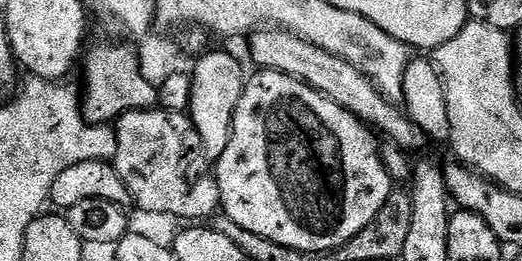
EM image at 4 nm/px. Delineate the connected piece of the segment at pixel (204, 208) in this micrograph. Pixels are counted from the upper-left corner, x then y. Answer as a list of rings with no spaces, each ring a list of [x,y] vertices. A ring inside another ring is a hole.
[[[158,106],[140,108],[119,117],[116,131],[116,154],[112,163],[116,174],[124,178],[124,184],[130,191],[130,199],[135,205],[138,203],[144,211],[155,212],[158,216],[179,216],[180,219],[186,220],[182,222],[206,222],[219,211],[220,190],[217,179],[210,178],[207,184],[198,184],[194,192],[190,192],[190,180],[186,177],[186,171],[190,168],[190,155],[193,154],[194,148],[196,152],[200,141],[194,121],[187,113],[169,113]]]

